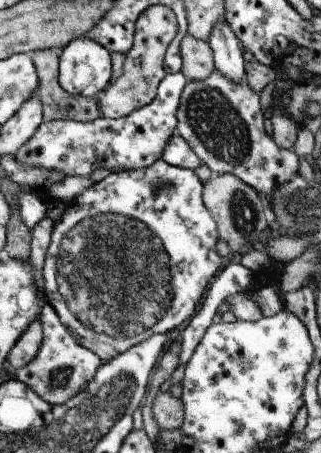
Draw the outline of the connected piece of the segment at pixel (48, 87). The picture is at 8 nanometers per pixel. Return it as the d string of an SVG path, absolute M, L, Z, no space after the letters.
M44 49L30 52L39 80L38 93L42 98L43 122L52 120L92 122L100 116L96 98L72 96L58 81L59 52Z

